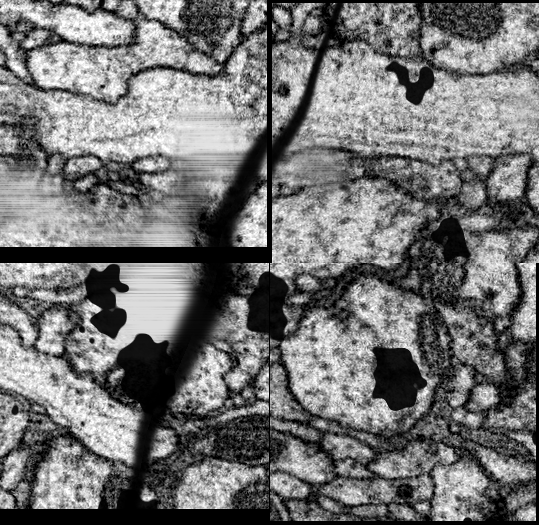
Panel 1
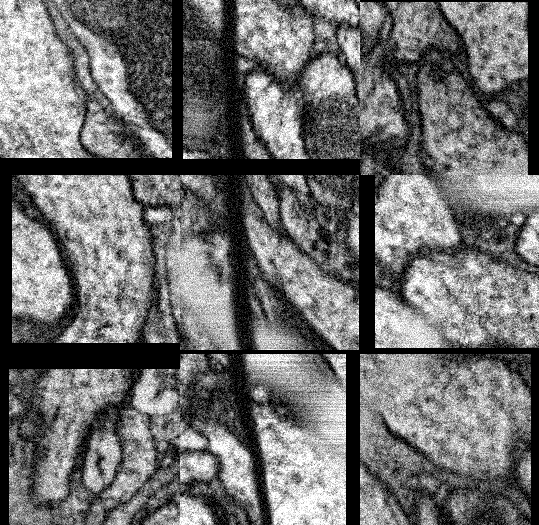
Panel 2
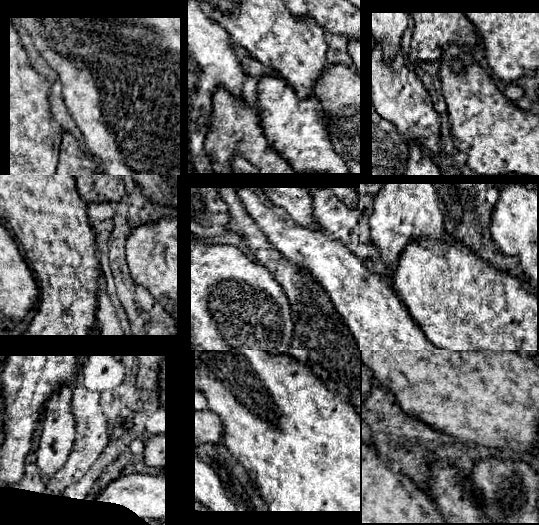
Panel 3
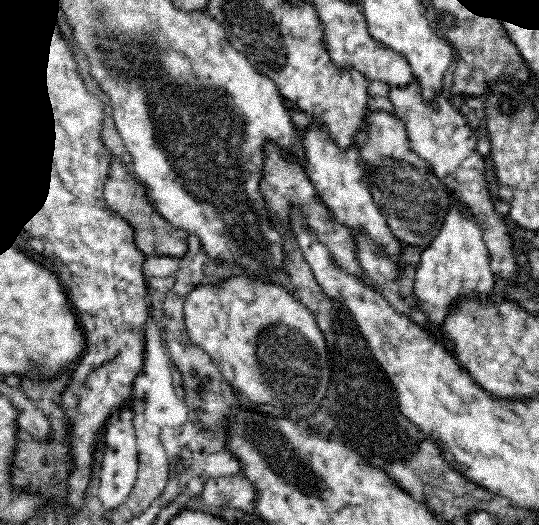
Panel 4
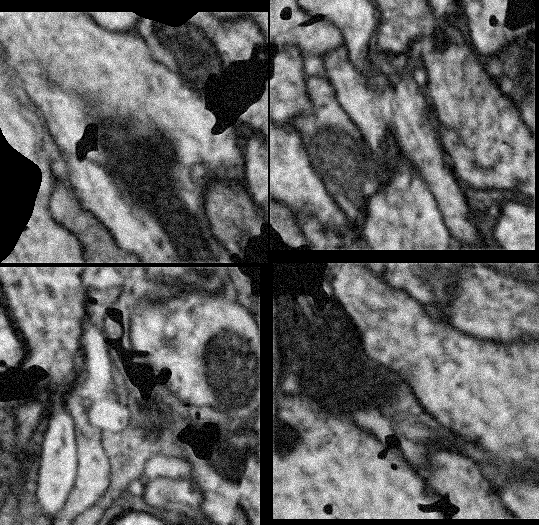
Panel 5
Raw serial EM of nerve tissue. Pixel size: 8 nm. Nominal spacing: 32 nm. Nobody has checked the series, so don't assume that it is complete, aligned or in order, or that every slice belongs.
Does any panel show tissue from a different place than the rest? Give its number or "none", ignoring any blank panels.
1

